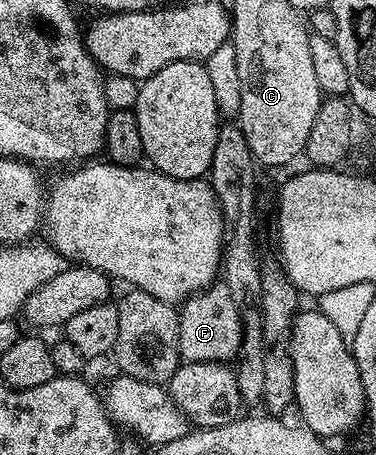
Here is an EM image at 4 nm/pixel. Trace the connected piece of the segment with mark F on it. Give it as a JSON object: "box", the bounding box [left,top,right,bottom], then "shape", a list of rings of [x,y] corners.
{"box":[180,280,243,363],"shape":[[[224,280],[185,298],[180,312],[180,357],[185,362],[231,363],[242,344],[243,322],[234,296]]]}

